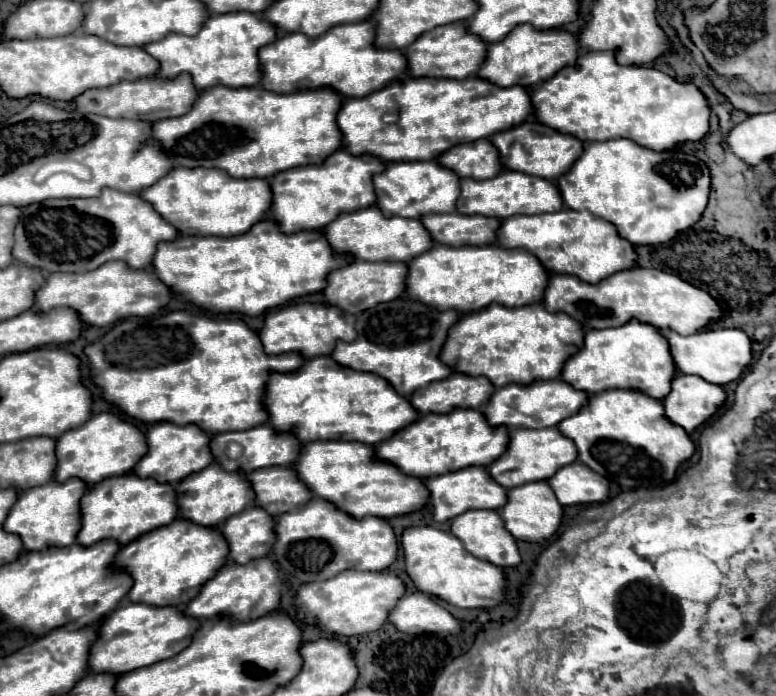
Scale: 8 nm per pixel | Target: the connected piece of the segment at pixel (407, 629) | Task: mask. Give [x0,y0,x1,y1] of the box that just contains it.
[388,593,460,633]

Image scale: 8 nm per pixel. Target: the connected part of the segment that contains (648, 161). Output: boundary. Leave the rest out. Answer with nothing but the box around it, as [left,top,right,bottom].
[554,139,710,245]

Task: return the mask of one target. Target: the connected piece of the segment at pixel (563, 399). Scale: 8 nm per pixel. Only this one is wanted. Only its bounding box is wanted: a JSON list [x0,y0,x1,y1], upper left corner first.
[482,381,588,429]

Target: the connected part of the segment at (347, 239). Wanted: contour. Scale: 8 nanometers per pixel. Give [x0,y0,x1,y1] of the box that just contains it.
[324,205,432,261]

